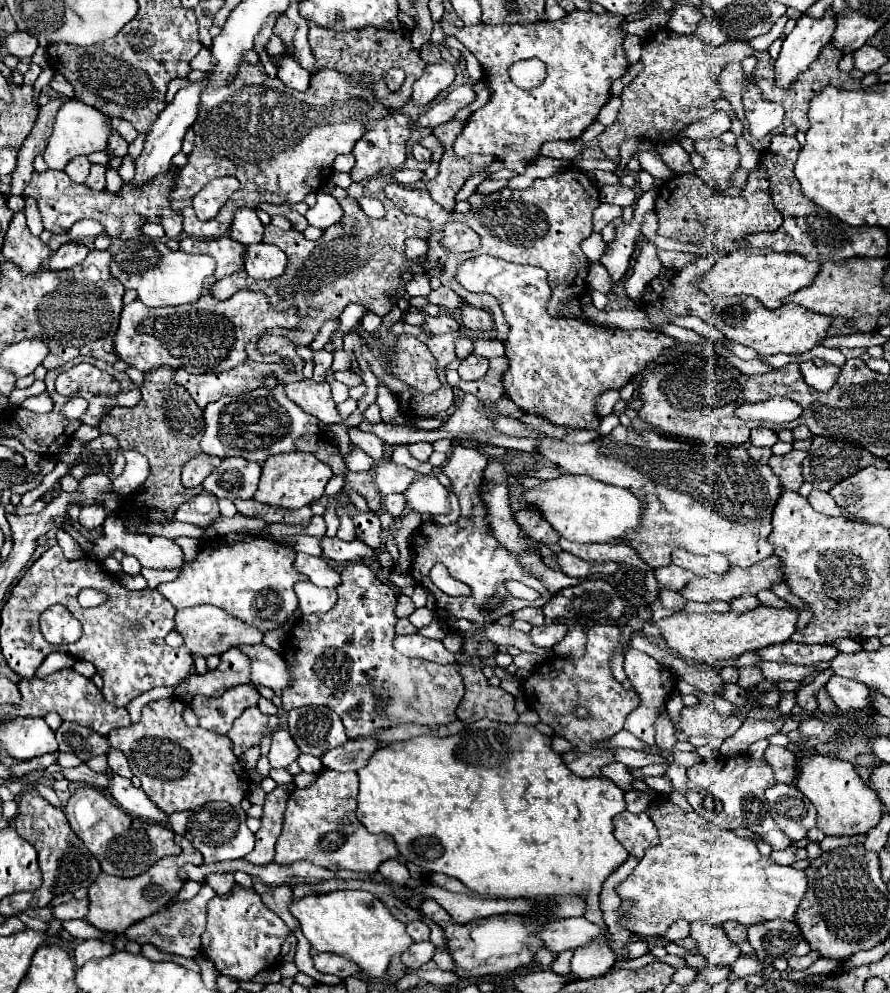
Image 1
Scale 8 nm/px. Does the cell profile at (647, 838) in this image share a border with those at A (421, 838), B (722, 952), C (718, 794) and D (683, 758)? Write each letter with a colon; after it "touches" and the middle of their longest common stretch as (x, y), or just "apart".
A: touches (615, 834)
B: apart
C: apart
D: apart

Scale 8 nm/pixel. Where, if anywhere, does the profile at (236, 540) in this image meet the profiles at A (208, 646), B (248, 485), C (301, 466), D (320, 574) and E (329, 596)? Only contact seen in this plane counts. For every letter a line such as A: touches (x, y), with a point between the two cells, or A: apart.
A: touches (226, 613)
B: apart
C: apart
D: touches (297, 569)
E: touches (295, 593)

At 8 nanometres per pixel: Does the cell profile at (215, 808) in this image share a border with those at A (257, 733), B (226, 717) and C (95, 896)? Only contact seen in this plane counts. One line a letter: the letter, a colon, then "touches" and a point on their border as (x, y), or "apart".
A: apart
B: apart
C: touches (195, 847)

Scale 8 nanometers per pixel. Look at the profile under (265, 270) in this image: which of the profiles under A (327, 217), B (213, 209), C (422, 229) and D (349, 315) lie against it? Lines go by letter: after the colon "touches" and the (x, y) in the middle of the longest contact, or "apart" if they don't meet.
A: apart
B: apart
C: touches (275, 277)
D: apart

